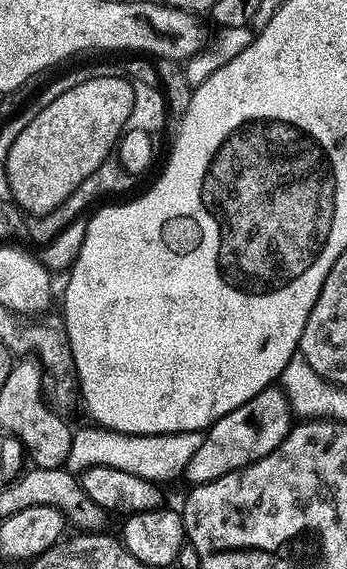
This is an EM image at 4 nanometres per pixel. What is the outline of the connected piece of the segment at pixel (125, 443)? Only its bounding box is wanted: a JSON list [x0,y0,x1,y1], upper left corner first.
[65,425,200,485]

